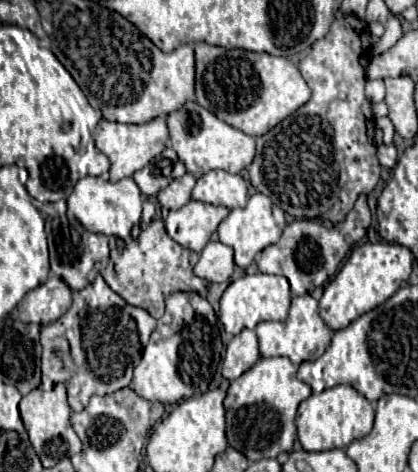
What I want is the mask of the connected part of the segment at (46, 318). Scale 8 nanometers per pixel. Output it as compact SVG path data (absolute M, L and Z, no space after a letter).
M52 275L46 283L24 295L22 303L18 303L18 315L24 323L46 325L64 315L70 303L72 303L70 287L66 287L62 279Z

